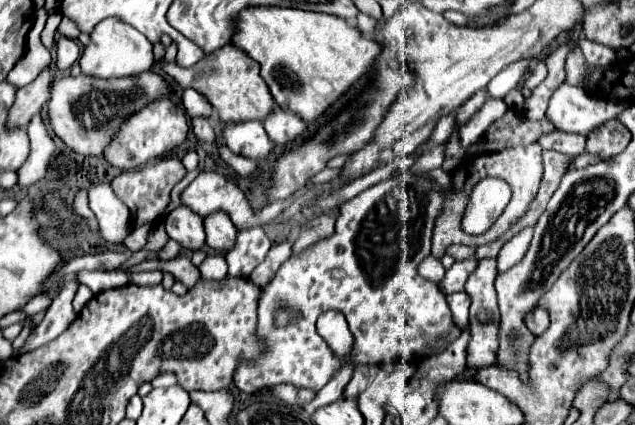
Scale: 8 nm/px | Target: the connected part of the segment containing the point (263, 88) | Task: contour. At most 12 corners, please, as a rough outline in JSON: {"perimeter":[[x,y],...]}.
{"perimeter":[[239,47],[181,68],[157,64],[201,91],[223,123],[265,121],[275,109],[259,63]]}

